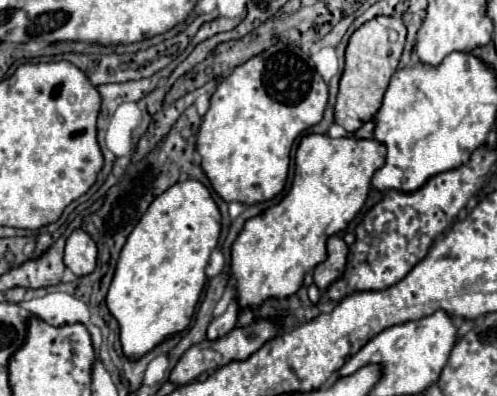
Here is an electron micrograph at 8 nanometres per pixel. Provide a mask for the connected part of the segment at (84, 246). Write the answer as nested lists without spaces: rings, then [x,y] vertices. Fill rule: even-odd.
[[[76,229],[64,247],[64,263],[74,275],[88,275],[92,267],[96,267],[96,243],[82,229]]]

